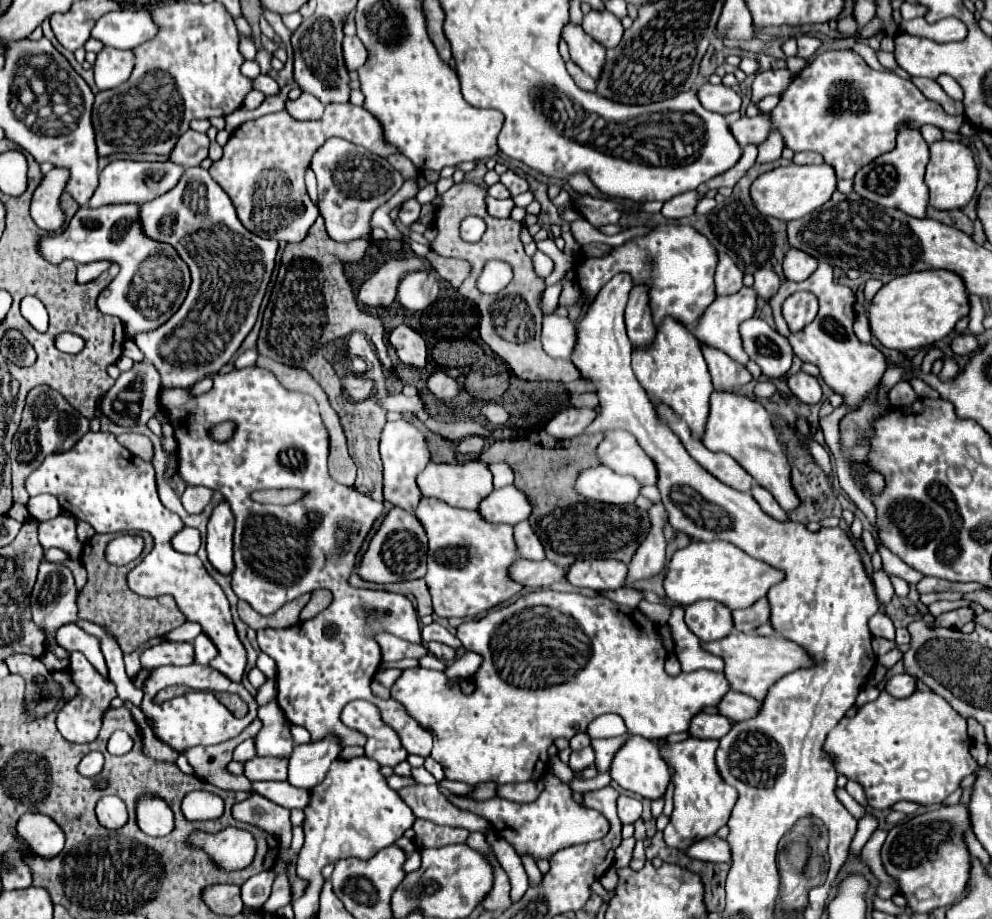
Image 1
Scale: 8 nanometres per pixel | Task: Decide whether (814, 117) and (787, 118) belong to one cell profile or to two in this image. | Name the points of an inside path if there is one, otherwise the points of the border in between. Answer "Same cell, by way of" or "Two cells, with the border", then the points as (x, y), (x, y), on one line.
Same cell, by way of (800, 117)

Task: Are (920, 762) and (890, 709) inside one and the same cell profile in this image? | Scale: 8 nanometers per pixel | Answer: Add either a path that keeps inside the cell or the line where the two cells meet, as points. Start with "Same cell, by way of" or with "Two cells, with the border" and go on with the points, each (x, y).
Same cell, by way of (919, 760)

